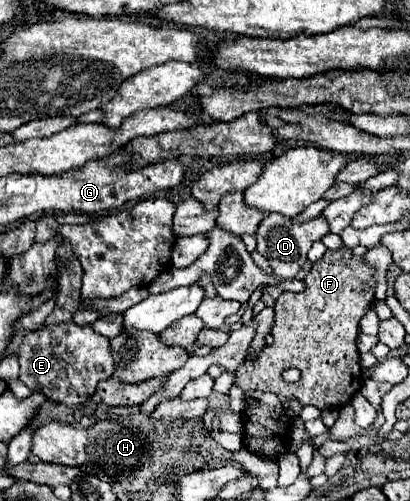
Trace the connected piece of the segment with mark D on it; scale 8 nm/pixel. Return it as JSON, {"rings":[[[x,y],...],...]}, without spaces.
{"rings":[[[270,213],[258,227],[256,231],[256,239],[258,239],[258,253],[262,253],[274,275],[280,277],[280,279],[294,279],[298,275],[298,271],[304,267],[306,263],[306,255],[312,247],[312,243],[316,241],[322,241],[322,237],[328,235],[328,225],[322,217],[316,217],[308,223],[292,223],[288,221],[288,217],[282,217],[278,213]]]}

